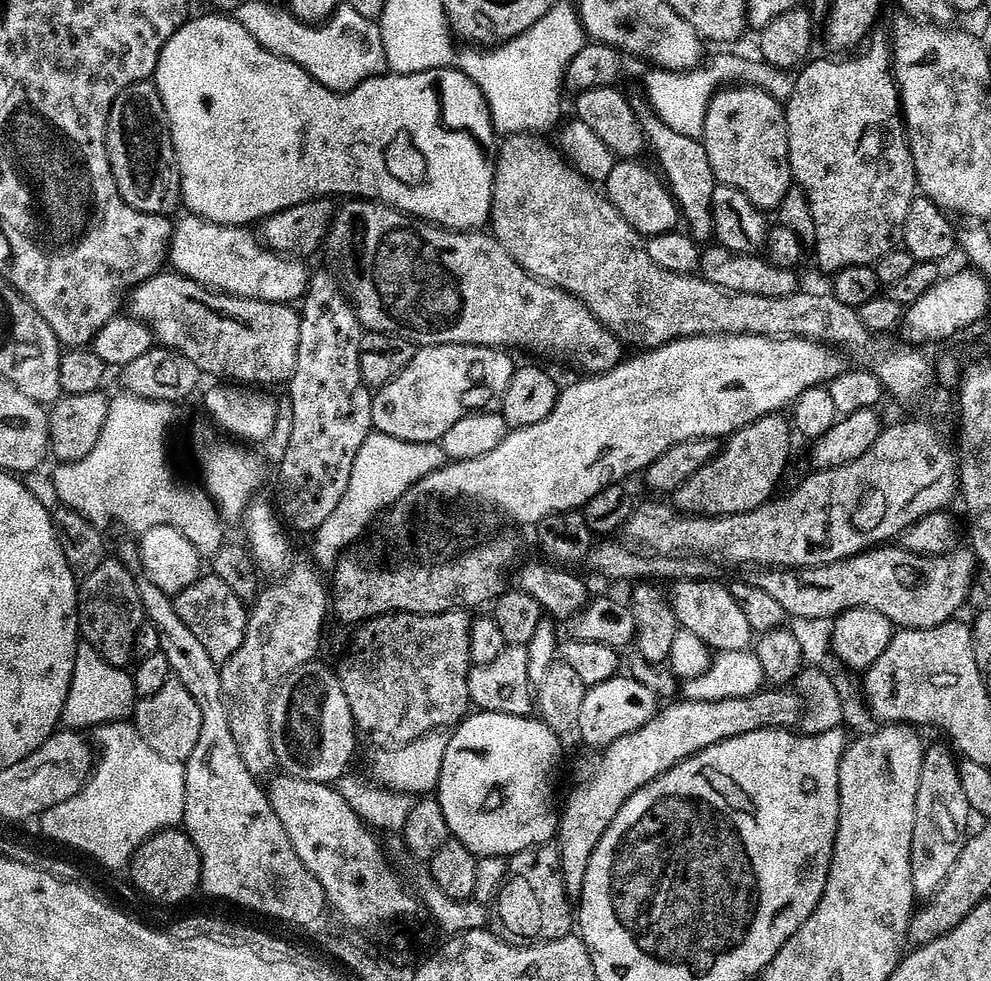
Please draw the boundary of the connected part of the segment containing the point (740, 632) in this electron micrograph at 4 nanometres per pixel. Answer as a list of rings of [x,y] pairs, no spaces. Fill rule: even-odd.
[[[688,578],[677,584],[680,585],[676,593],[671,593],[670,599],[681,628],[698,634],[702,642],[717,653],[746,651],[753,647],[754,631],[750,619],[735,600],[730,587],[715,584],[712,578]]]

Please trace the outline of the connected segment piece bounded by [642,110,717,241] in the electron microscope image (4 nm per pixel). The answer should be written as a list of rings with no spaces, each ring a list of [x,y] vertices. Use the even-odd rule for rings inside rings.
[[[651,110],[645,112],[645,116],[644,114],[642,116],[642,125],[647,147],[653,148],[657,158],[660,159],[659,167],[666,177],[672,195],[676,197],[676,203],[680,206],[687,231],[701,241],[710,239],[712,231],[716,228],[712,207],[714,190],[717,186],[714,166],[710,166],[710,154],[706,154],[700,140],[686,138],[686,134],[678,134],[678,130],[670,130],[670,126],[666,126],[666,122],[662,122],[662,118],[655,112]]]

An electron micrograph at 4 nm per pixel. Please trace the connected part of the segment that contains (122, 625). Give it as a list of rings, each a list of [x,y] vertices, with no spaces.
[[[108,558],[104,564],[98,566],[98,570],[83,577],[78,588],[81,637],[91,643],[106,662],[122,669],[127,669],[137,659],[136,639],[144,624],[146,628],[140,580],[132,572],[135,571],[123,559]]]

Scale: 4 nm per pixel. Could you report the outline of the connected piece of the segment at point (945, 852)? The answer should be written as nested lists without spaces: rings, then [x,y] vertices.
[[[948,746],[929,747],[924,753],[922,782],[918,786],[918,810],[912,843],[914,890],[921,901],[931,900],[950,878],[958,858],[962,858],[964,847],[968,845],[968,819],[973,819],[973,816],[972,804],[962,786],[960,766],[953,749]]]

